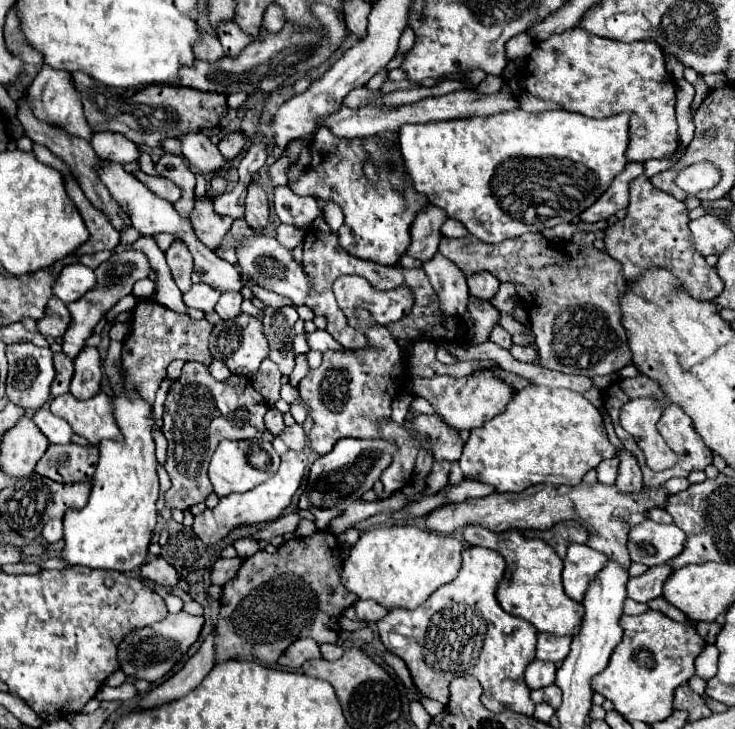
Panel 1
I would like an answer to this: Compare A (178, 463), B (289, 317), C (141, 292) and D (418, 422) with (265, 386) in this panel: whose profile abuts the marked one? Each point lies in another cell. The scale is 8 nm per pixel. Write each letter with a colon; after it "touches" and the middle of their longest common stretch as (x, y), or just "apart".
A: touches (259, 392)
B: touches (276, 364)
C: apart
D: apart

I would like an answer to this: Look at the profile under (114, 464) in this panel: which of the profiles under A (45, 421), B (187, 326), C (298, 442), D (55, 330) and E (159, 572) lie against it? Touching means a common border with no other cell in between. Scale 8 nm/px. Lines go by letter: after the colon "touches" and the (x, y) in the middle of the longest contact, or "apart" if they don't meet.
A: apart
B: touches (137, 393)
C: apart
D: apart
E: touches (144, 563)

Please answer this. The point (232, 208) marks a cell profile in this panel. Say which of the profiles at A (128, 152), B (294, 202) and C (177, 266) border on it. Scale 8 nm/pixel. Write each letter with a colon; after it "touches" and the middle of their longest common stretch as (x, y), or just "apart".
A: apart
B: apart
C: apart

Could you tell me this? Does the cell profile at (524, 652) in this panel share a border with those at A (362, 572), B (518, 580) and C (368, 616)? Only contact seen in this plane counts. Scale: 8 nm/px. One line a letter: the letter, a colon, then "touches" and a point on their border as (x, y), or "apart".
A: touches (435, 590)
B: touches (501, 581)
C: touches (382, 617)

